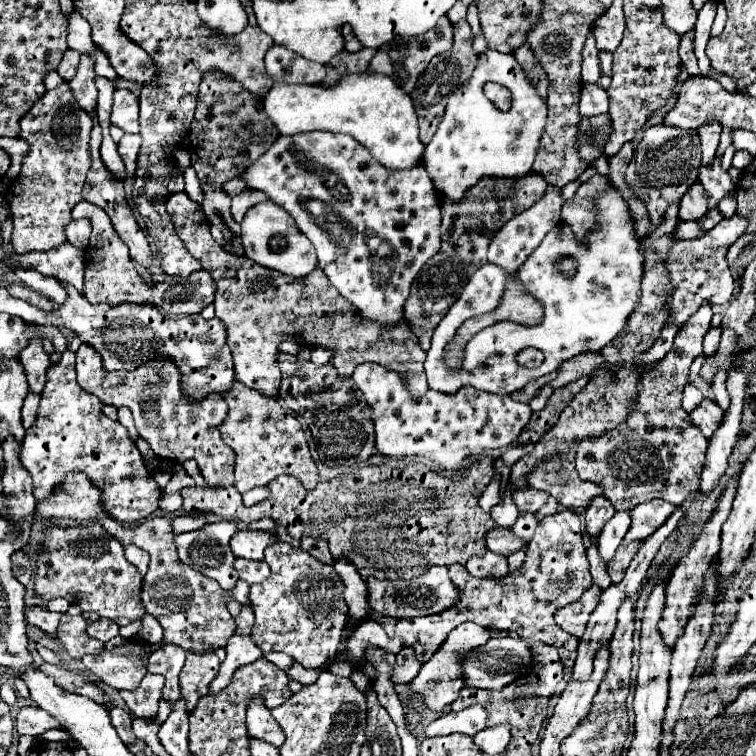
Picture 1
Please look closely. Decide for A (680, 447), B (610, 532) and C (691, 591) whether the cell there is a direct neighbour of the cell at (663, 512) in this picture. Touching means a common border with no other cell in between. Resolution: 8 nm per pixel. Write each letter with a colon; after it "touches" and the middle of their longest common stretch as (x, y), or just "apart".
A: touches (654, 499)
B: touches (629, 528)
C: apart

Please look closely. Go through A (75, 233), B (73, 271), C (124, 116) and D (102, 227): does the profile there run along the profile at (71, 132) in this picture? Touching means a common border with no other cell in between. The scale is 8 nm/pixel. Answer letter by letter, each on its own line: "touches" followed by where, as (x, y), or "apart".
A: touches (64, 230)
B: touches (39, 251)
C: apart
D: touches (74, 207)

